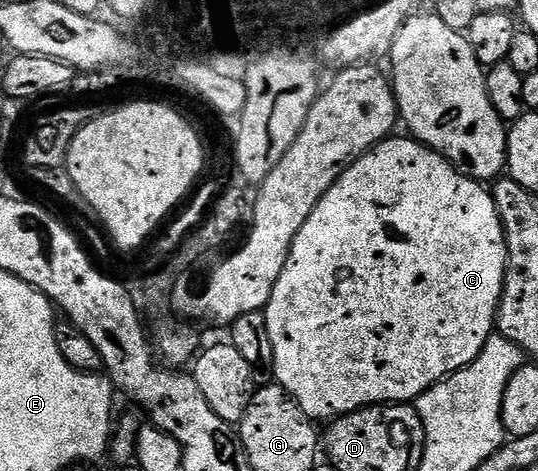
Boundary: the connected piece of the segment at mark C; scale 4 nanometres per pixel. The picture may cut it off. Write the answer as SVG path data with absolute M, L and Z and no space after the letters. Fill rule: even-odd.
M390 136L372 146L366 154L346 166L345 171L331 184L331 188L315 204L307 224L299 228L299 236L289 249L287 264L275 280L271 300L264 308L267 320L267 336L271 336L273 353L272 377L299 404L299 408L311 420L341 418L361 410L364 406L378 404L409 404L429 386L471 364L479 356L483 344L495 333L497 305L505 287L505 269L509 253L505 243L505 229L497 211L492 193L475 178L462 174L429 146L424 146L412 136Z

